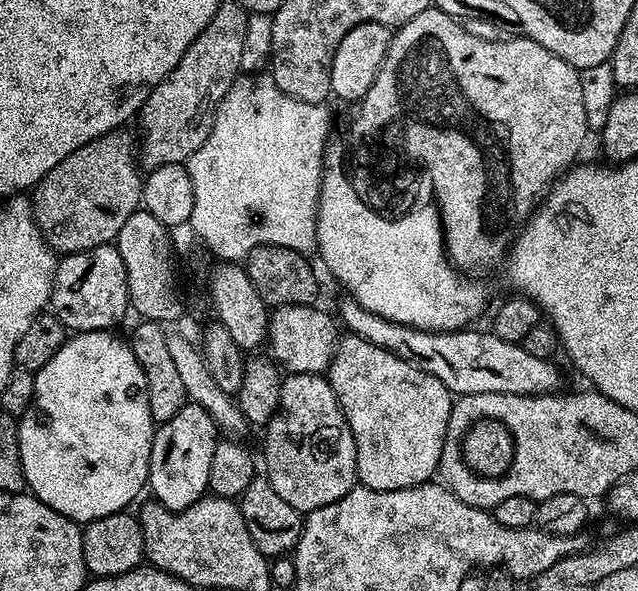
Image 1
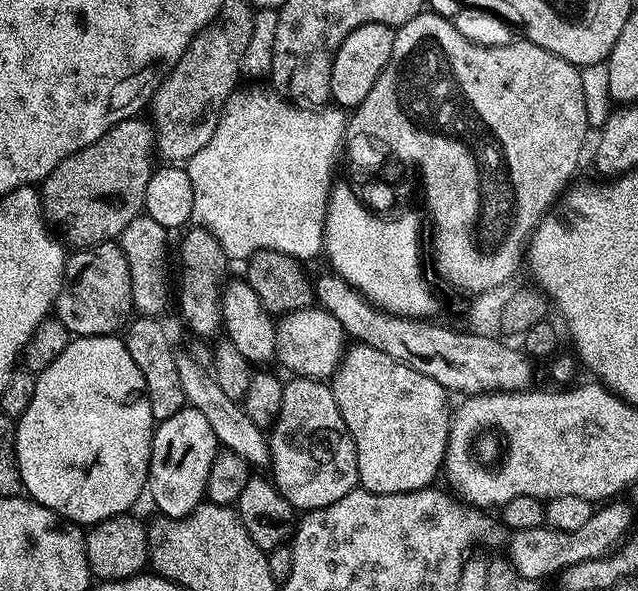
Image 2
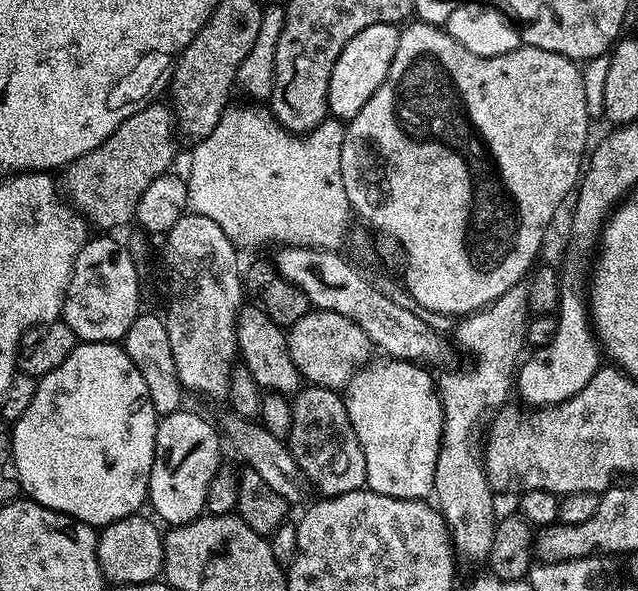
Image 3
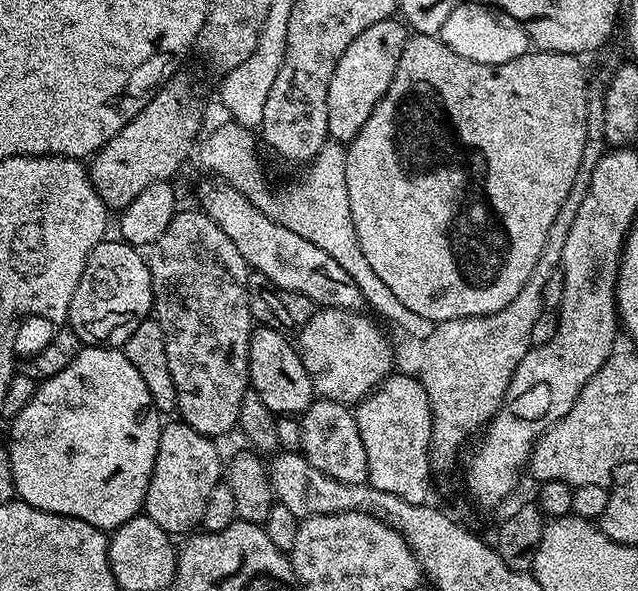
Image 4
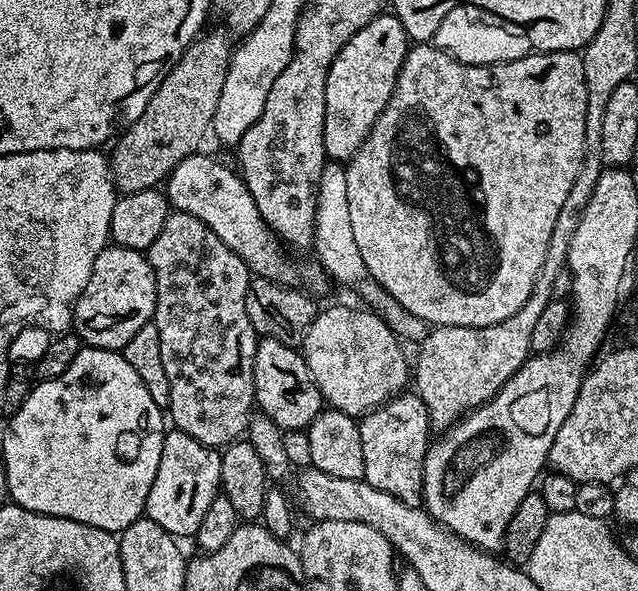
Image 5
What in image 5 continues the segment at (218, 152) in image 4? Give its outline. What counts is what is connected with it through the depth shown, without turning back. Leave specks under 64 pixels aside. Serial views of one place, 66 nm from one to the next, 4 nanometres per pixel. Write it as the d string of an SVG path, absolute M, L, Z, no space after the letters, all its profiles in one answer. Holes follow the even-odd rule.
M340 162L325 163L320 179L320 187L316 194L316 238L314 252L317 252L319 263L325 273L332 276L340 284L353 288L361 296L363 303L375 312L390 326L390 330L401 342L409 340L412 346L419 345L426 339L430 325L422 318L410 314L410 310L403 308L387 290L366 270L366 262L362 262L362 254L358 254L358 242L354 242L354 229L350 226L350 205L346 199L345 165Z

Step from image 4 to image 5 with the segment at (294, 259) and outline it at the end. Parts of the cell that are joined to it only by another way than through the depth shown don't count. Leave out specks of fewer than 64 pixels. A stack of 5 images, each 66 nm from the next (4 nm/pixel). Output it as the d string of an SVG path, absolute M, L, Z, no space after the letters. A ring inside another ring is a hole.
M205 154L187 156L169 173L166 181L168 203L177 212L185 212L200 219L221 239L234 254L248 267L250 273L265 276L268 280L276 280L289 286L299 283L305 289L320 288L326 281L326 273L319 263L313 262L296 272L296 264L287 256L285 245L272 227L258 212L258 202L250 194L244 184L244 177L239 171L227 168Z

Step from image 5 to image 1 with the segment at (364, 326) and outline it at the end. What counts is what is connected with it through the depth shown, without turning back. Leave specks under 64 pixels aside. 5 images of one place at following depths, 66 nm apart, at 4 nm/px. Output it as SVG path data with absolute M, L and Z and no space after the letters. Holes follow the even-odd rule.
M287 304L281 308L272 308L266 341L267 347L272 347L271 359L289 373L323 373L332 361L338 343L334 316L333 320L330 313L311 304Z

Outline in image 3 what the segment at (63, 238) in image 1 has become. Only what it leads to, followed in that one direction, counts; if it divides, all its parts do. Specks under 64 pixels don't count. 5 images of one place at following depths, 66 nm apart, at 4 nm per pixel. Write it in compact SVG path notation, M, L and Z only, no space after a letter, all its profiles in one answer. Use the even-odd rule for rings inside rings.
M150 102L126 118L126 122L122 122L122 126L118 126L118 130L114 130L106 142L91 148L63 169L63 191L72 195L71 203L83 213L89 225L97 224L100 230L120 228L128 223L131 225L138 198L142 198L146 186L171 169L168 167L176 156L178 129L173 109L167 103L156 103Z

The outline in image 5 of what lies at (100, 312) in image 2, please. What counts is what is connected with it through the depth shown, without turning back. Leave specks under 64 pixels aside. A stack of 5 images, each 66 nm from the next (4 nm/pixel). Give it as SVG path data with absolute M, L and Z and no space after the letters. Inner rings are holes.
M106 247L94 258L90 282L86 282L72 310L75 335L90 348L122 350L153 319L155 300L155 272L147 255L129 248Z

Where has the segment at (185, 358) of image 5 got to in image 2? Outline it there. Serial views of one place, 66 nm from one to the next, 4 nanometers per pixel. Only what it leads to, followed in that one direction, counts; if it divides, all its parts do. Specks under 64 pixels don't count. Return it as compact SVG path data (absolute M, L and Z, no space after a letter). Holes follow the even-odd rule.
M189 227L180 246L180 266L182 278L180 280L180 296L178 308L183 322L198 336L212 336L219 333L223 325L221 312L222 287L226 279L226 263L228 257L217 239L207 229Z

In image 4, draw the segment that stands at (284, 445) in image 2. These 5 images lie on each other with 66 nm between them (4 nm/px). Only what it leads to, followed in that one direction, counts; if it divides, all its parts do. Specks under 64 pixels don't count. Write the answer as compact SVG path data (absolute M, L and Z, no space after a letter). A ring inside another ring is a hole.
M323 398L315 399L301 415L300 429L303 442L301 451L312 466L346 485L367 481L366 450L362 445L361 434L358 433L355 413L347 405Z

